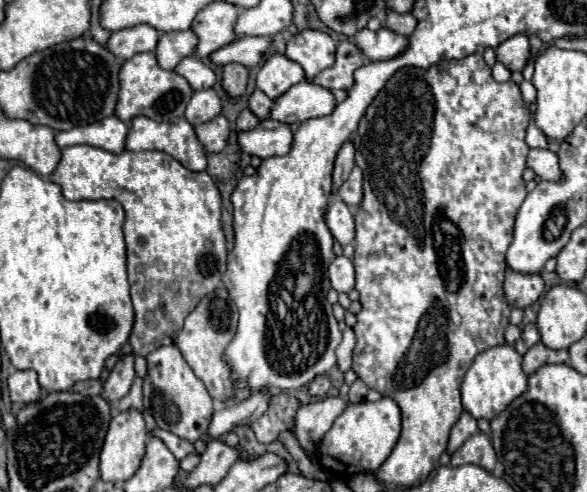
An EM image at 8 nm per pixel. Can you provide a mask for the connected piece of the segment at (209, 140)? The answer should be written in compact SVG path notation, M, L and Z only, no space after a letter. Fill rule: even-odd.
M216 116L214 120L208 120L204 124L194 126L194 132L206 152L220 152L226 146L230 126L224 116Z

